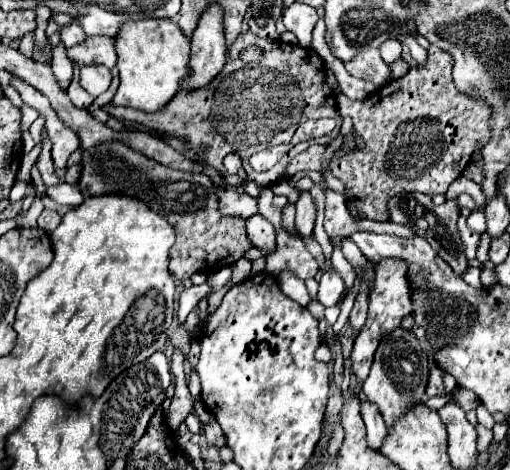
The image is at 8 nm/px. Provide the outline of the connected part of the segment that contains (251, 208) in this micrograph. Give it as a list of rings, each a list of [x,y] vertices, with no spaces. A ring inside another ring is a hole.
[[[217,188],[217,194],[219,194],[223,214],[249,218],[249,216],[253,216],[257,212],[257,202],[249,194],[239,194],[233,188],[227,188],[227,190]]]

